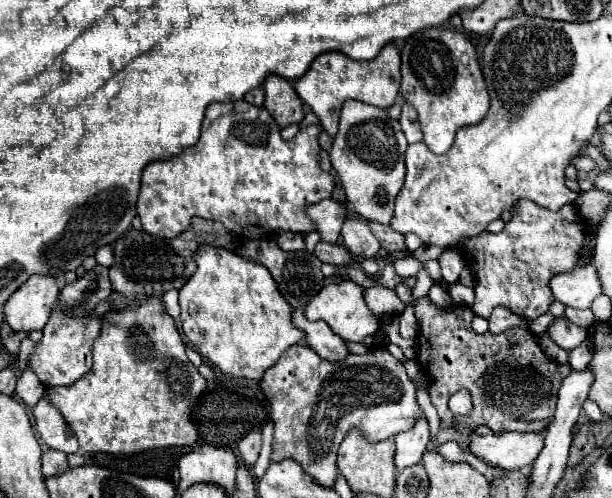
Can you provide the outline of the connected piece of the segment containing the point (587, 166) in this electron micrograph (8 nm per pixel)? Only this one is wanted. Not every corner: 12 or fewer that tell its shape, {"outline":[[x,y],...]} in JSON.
{"outline":[[578,155],[570,161],[578,171],[590,173],[596,163],[590,157]]}

